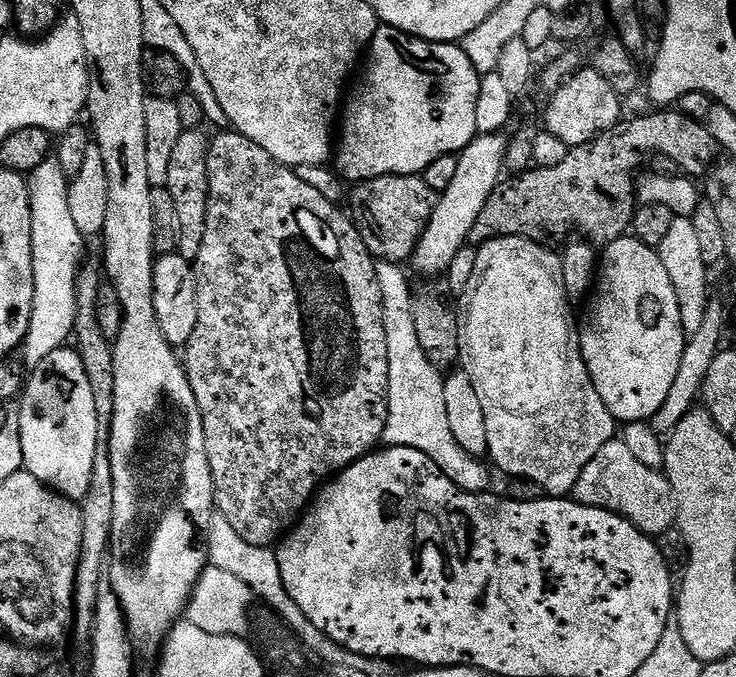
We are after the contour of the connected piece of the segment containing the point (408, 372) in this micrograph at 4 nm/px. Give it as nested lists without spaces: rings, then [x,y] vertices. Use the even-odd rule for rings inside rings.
[[[391,262],[376,265],[388,351],[388,417],[383,443],[394,448],[413,448],[426,454],[444,471],[446,478],[450,478],[450,482],[457,484],[464,492],[489,491],[489,465],[467,453],[450,432],[443,397],[445,379],[441,369],[435,368],[422,350],[422,342],[418,342],[412,313],[413,293],[410,288],[408,290],[408,276],[403,270],[401,265]]]

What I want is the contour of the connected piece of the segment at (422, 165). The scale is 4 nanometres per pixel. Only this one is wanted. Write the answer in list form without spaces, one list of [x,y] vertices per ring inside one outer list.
[[[380,26],[366,49],[366,59],[359,76],[360,85],[353,90],[352,97],[350,92],[342,108],[342,119],[338,124],[338,147],[334,152],[334,165],[351,182],[373,180],[379,176],[423,174],[434,158],[457,155],[476,139],[482,76],[470,58],[466,58],[459,43],[436,44],[432,40],[407,36],[397,28]]]

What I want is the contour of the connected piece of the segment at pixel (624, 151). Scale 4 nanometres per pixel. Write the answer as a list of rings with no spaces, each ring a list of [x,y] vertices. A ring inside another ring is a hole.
[[[652,110],[649,116],[640,116],[637,120],[621,123],[619,127],[603,132],[598,138],[586,142],[577,148],[569,148],[565,160],[553,168],[533,167],[527,172],[513,175],[512,180],[505,179],[490,194],[474,230],[470,230],[469,241],[479,246],[499,236],[521,236],[527,240],[547,241],[548,232],[552,236],[564,236],[577,228],[587,243],[603,250],[610,242],[622,238],[633,227],[638,209],[637,195],[634,191],[636,167],[643,162],[644,156],[665,156],[678,165],[685,177],[703,177],[717,163],[718,149],[710,130],[698,120],[686,118],[679,110]]]

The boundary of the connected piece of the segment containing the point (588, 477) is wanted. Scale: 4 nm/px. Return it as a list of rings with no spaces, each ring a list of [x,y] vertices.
[[[614,438],[586,462],[586,470],[578,478],[574,489],[577,504],[591,508],[601,508],[607,512],[617,512],[648,536],[660,538],[663,532],[673,531],[676,523],[676,499],[663,471],[642,466],[634,458],[634,450],[629,450],[623,439]]]

